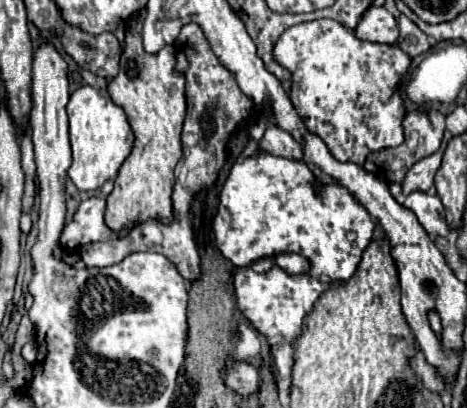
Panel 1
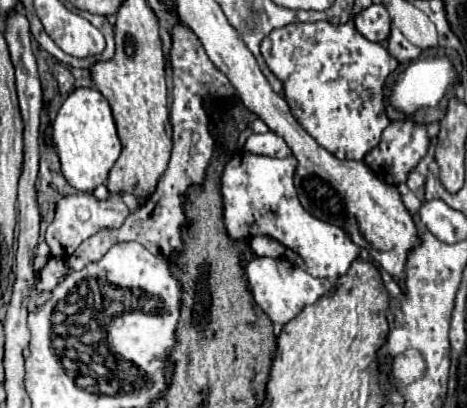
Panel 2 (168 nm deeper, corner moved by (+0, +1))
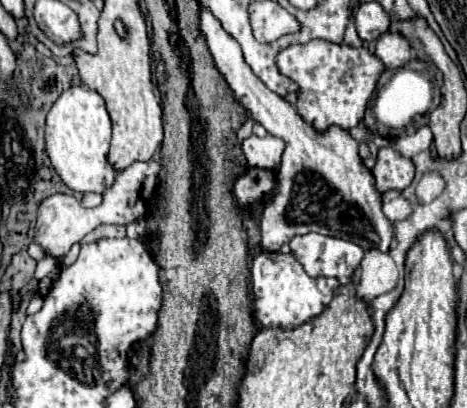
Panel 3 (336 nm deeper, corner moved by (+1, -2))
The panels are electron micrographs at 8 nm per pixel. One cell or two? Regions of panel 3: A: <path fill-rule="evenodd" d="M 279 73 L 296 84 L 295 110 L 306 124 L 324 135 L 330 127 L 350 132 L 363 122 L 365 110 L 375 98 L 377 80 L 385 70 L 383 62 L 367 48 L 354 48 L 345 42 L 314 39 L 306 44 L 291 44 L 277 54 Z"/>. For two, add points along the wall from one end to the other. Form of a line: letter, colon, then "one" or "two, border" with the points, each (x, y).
A: one

